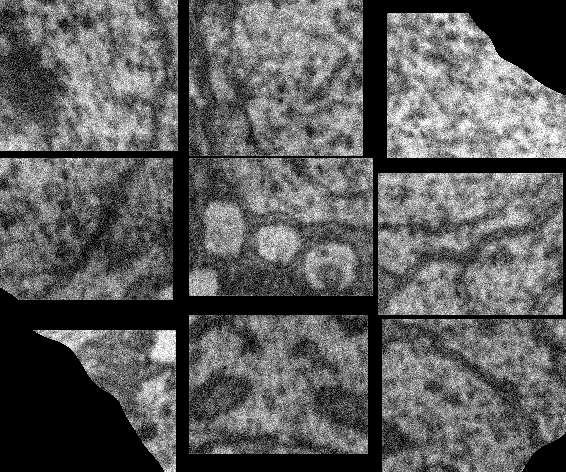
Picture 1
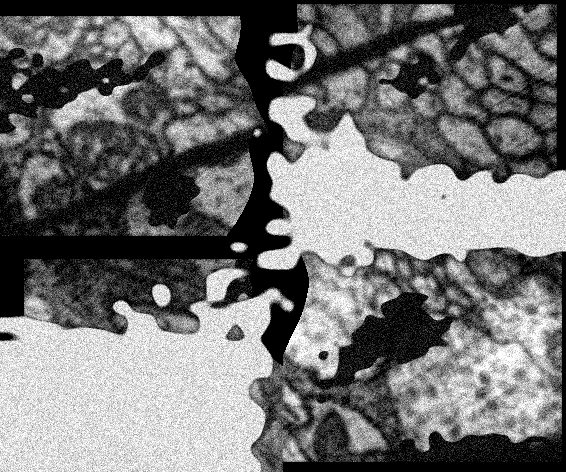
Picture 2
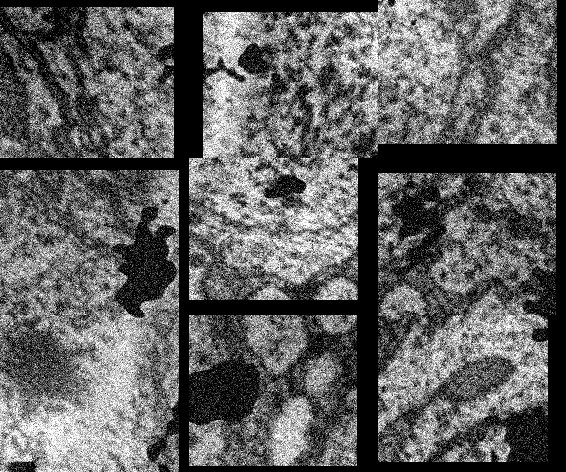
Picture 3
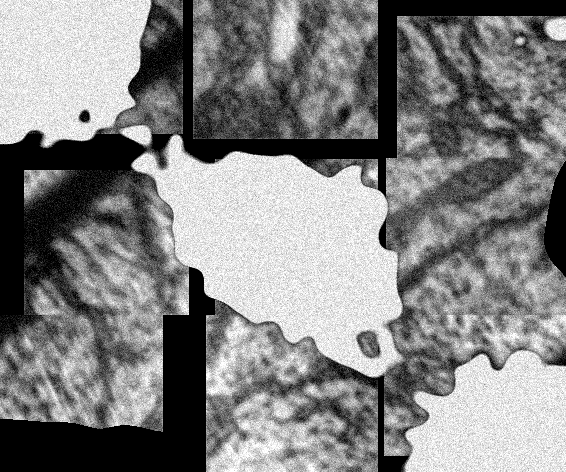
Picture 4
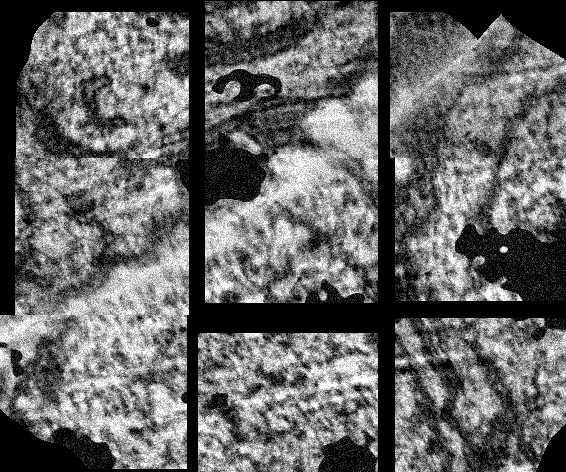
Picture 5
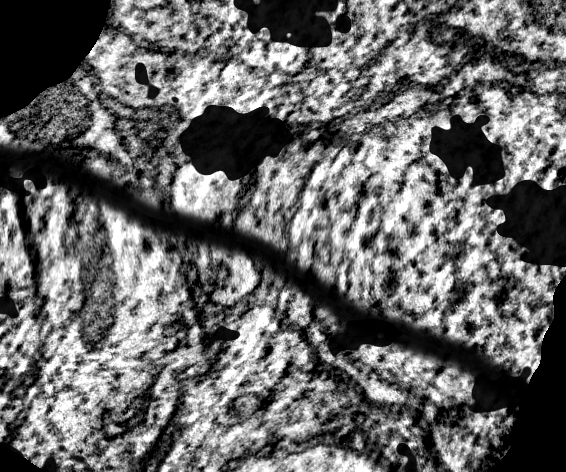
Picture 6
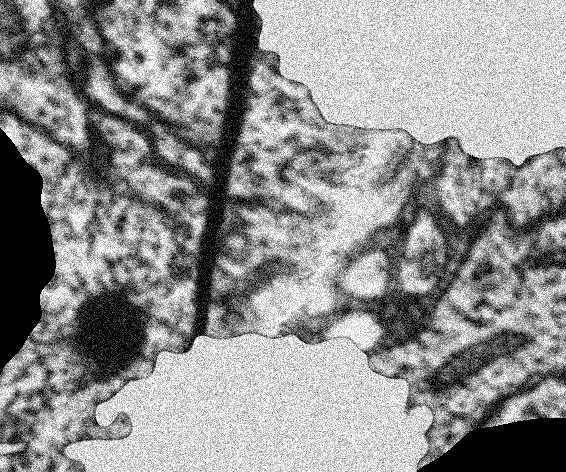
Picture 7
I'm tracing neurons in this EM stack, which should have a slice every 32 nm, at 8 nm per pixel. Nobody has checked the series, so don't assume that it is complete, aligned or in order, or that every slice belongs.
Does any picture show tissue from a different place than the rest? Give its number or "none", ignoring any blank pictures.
2

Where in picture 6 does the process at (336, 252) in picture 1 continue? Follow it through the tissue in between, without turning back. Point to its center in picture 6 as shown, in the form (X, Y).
(227, 274)

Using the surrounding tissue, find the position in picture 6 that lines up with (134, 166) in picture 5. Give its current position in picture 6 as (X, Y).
(213, 365)

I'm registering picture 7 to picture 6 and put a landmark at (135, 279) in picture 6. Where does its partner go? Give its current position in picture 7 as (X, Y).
(462, 333)

